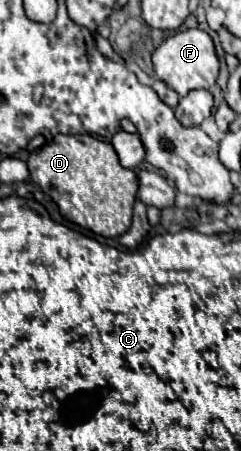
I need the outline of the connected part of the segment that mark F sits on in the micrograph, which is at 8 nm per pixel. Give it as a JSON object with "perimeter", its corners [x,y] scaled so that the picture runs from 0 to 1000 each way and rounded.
{"perimeter":[[[763,64],[705,78],[639,118],[631,118],[639,162],[664,180],[714,193],[747,215],[797,197],[871,197],[905,171],[905,126],[871,78],[838,64]]]}

